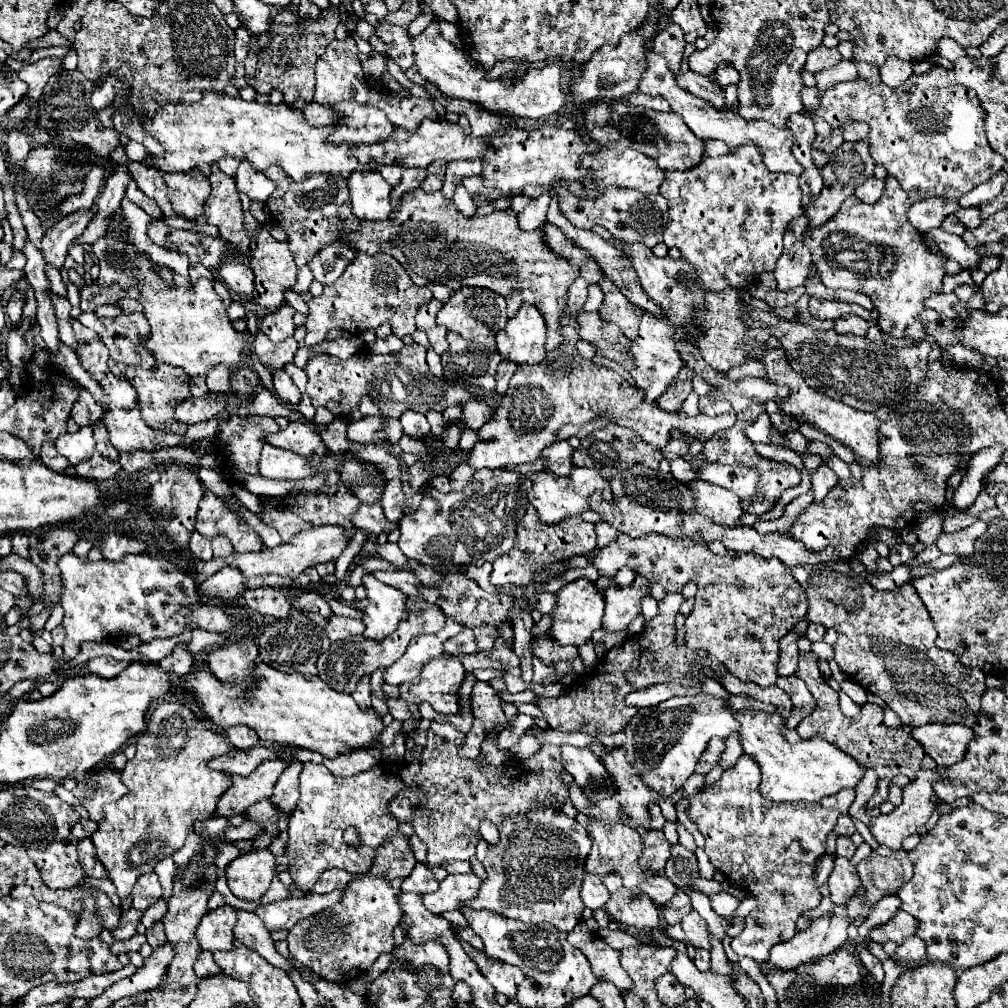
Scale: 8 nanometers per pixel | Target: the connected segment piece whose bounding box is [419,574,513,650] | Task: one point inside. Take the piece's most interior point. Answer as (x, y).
(462, 600)

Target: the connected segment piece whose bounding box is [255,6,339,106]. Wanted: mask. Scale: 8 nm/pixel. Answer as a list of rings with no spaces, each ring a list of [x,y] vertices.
[[[275,6],[275,36],[269,48],[265,48],[259,54],[259,64],[255,78],[259,82],[271,84],[275,90],[281,90],[285,94],[285,102],[291,106],[295,98],[313,98],[313,88],[315,88],[315,76],[313,68],[317,58],[325,52],[327,44],[335,40],[335,28],[339,24],[339,8],[329,6],[323,12],[321,20],[309,20],[301,22],[297,16],[297,8],[277,8]]]

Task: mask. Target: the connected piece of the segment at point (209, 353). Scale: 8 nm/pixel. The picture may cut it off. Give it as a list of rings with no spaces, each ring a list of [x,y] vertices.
[[[105,236],[91,246],[93,258],[101,268],[99,284],[109,286],[119,282],[123,290],[129,286],[141,288],[141,304],[145,308],[145,318],[151,324],[149,336],[143,344],[155,354],[157,360],[175,364],[183,368],[189,376],[207,376],[217,364],[225,364],[229,370],[239,368],[249,356],[249,334],[237,332],[225,312],[223,300],[213,290],[207,278],[199,278],[195,284],[189,278],[175,274],[175,286],[169,288],[161,278],[157,278],[153,264],[137,254],[123,236]]]

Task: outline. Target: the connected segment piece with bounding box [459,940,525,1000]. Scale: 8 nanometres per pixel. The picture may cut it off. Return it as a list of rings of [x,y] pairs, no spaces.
[[[459,940],[464,951],[471,956],[471,960],[475,960],[475,964],[479,966],[479,970],[483,972],[483,976],[489,980],[489,984],[505,994],[509,1000],[515,998],[517,986],[525,980],[523,972],[519,972],[519,968],[511,966],[511,964],[503,964],[501,960],[491,960],[489,956],[485,956],[485,952],[475,950],[471,945]]]

